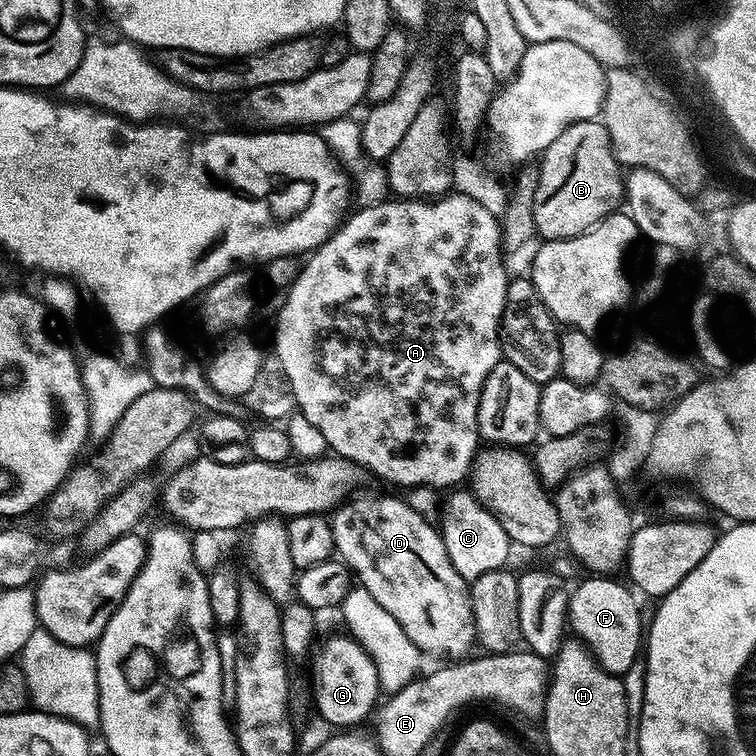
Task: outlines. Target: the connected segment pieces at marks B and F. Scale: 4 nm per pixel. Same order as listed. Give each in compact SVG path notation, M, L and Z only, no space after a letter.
M599 119L583 120L562 130L562 134L558 134L558 138L554 138L554 142L550 142L550 146L539 157L538 165L541 177L534 196L534 226L541 241L574 238L593 228L602 218L617 211L625 199L622 166L612 153L610 134Z
M592 574L588 577L590 577L589 580L584 580L576 589L574 587L571 589L568 597L567 623L570 625L571 631L573 628L576 631L573 633L587 644L592 655L606 671L623 677L641 655L642 637L646 632L645 621L640 621L640 604L636 601L637 593L627 583L619 584L616 580L610 580L614 578L609 578L604 574Z

